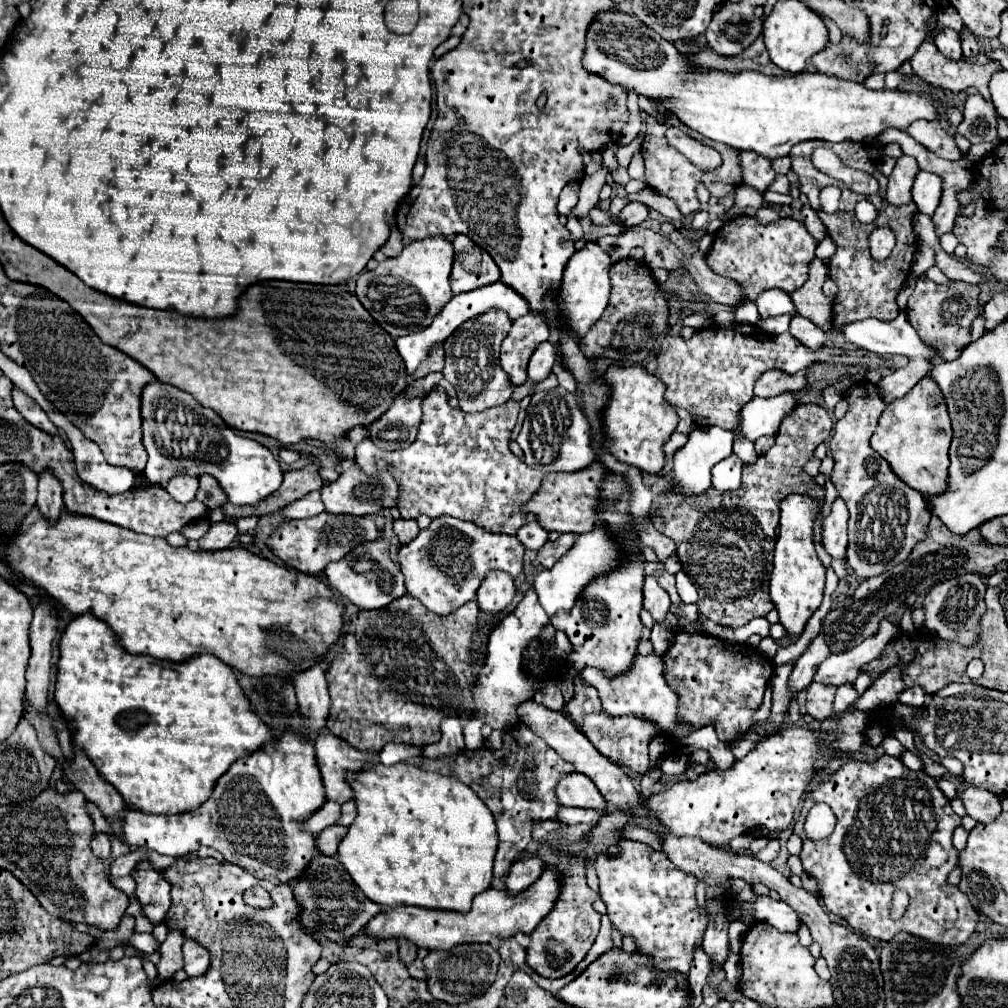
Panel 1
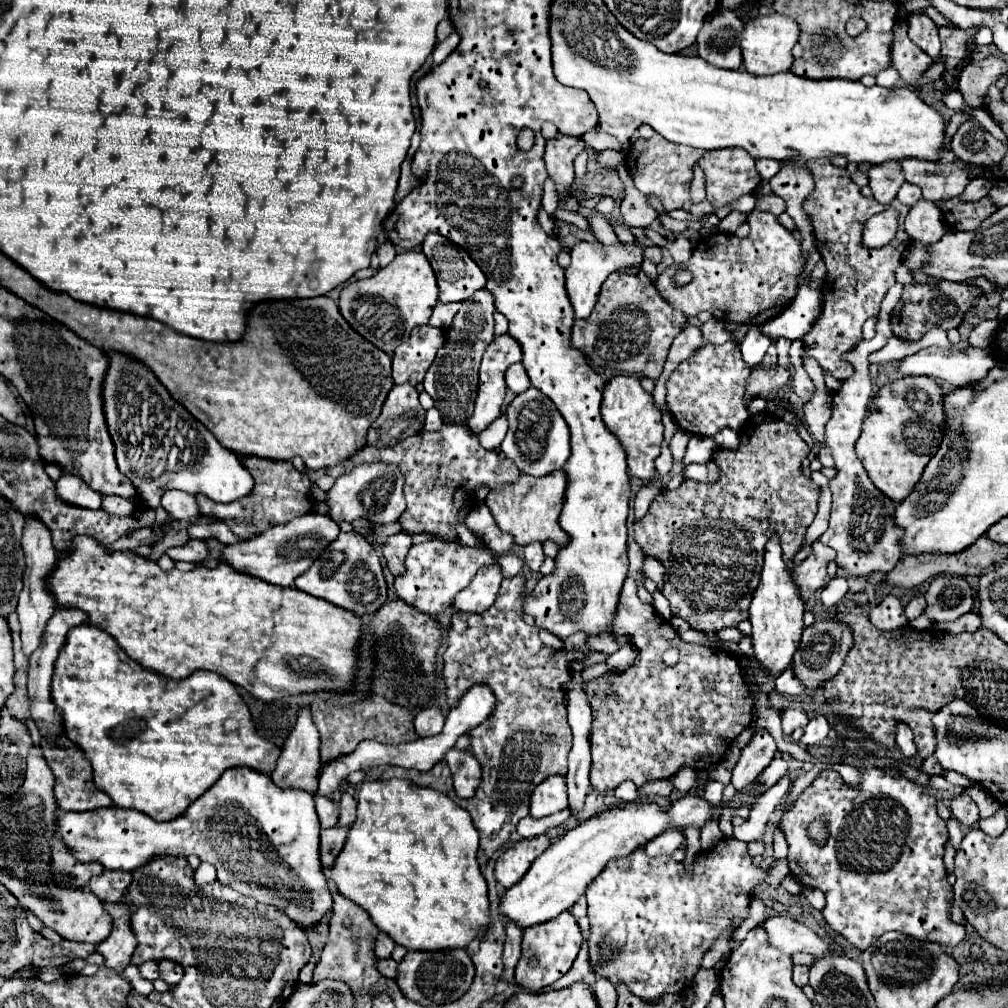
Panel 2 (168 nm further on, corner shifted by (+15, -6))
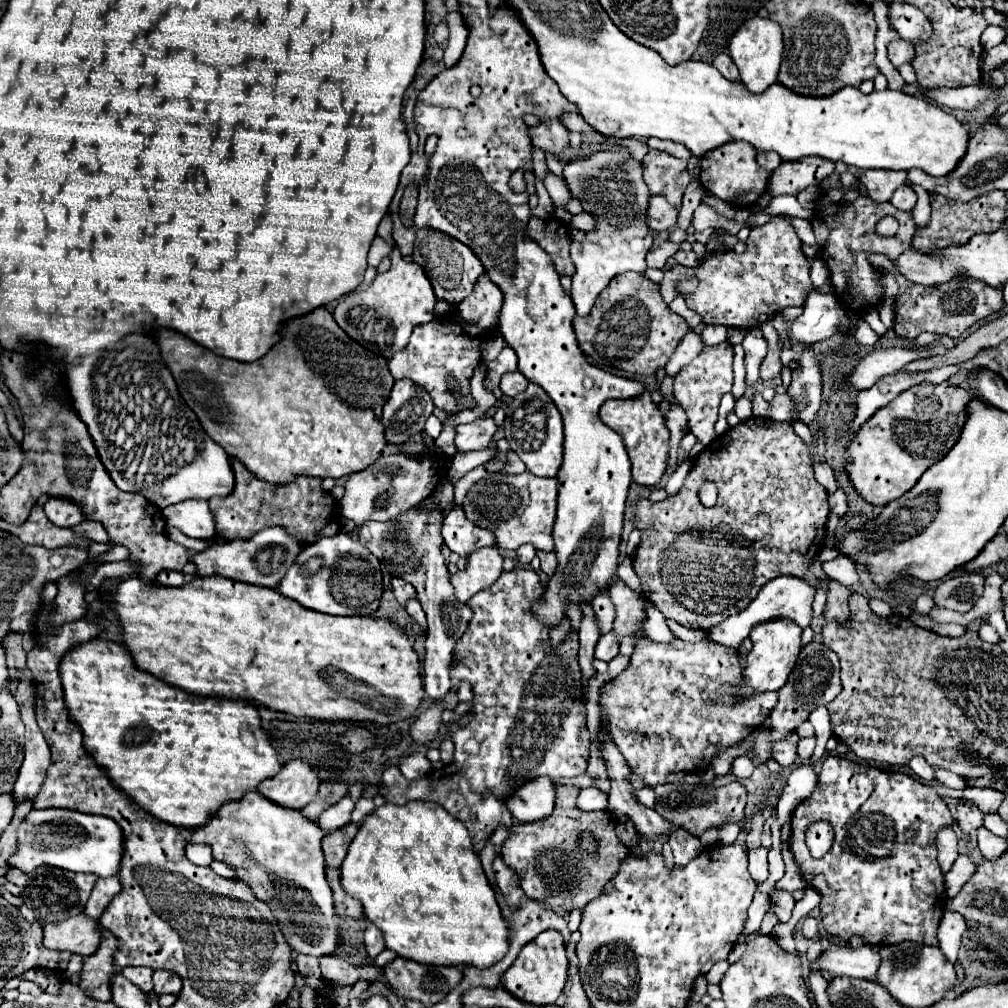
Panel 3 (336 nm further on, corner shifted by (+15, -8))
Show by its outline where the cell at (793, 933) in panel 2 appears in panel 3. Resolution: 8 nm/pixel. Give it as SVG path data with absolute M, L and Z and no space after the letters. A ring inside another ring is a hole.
M832 942L830 948L820 954L820 968L836 976L876 982L878 966L880 966L880 954L872 952L868 946L844 948L842 944Z

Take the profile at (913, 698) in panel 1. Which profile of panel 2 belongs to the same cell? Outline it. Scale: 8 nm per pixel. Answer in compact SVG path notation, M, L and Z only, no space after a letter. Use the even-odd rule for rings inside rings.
M898 722L898 726L896 726L896 742L898 742L898 748L902 750L904 756L916 756L916 746L914 746L912 738L914 738L912 730L904 722Z

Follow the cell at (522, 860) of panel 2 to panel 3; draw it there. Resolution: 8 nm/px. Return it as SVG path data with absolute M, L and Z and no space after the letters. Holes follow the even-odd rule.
M556 784L554 812L538 822L514 824L500 848L504 862L516 870L526 898L548 900L554 912L582 910L590 900L598 898L604 884L616 876L620 862L630 852L616 836L616 818L610 812L582 812L576 808L578 792L578 786ZM584 832L590 832L598 842L598 852L594 852L594 856L578 848Z

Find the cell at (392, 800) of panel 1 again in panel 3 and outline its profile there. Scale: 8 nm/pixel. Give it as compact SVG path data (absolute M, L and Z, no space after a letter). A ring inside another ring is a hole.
M416 800L416 802L406 802L402 806L384 804L384 806L376 808L376 812L370 814L362 822L356 838L352 840L352 844L348 848L348 856L346 856L340 872L342 872L340 882L342 882L344 890L350 896L354 896L354 898L358 898L362 902L366 918L382 930L386 948L392 950L392 952L396 952L400 958L408 958L408 960L414 960L414 962L420 962L420 964L432 964L432 966L474 966L474 968L490 968L496 962L500 962L506 956L506 952L508 952L510 928L508 928L508 924L502 918L500 906L496 902L496 894L494 894L494 890L492 890L492 886L490 886L490 882L488 882L488 878L486 878L486 874L482 870L482 864L474 856L474 852L472 852L470 834L468 834L466 826L458 818L454 818L452 814L448 814L440 804Z

